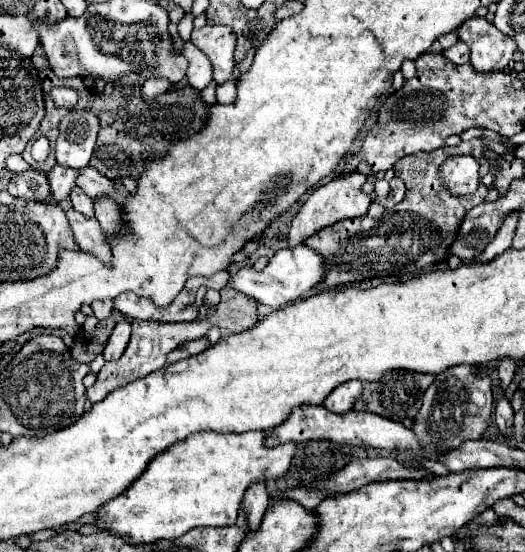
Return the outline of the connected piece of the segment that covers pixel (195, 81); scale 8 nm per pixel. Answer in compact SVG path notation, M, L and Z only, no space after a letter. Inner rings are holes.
M184 42L184 56L188 58L188 84L196 90L206 88L212 82L212 62L204 52L200 52L192 42Z

